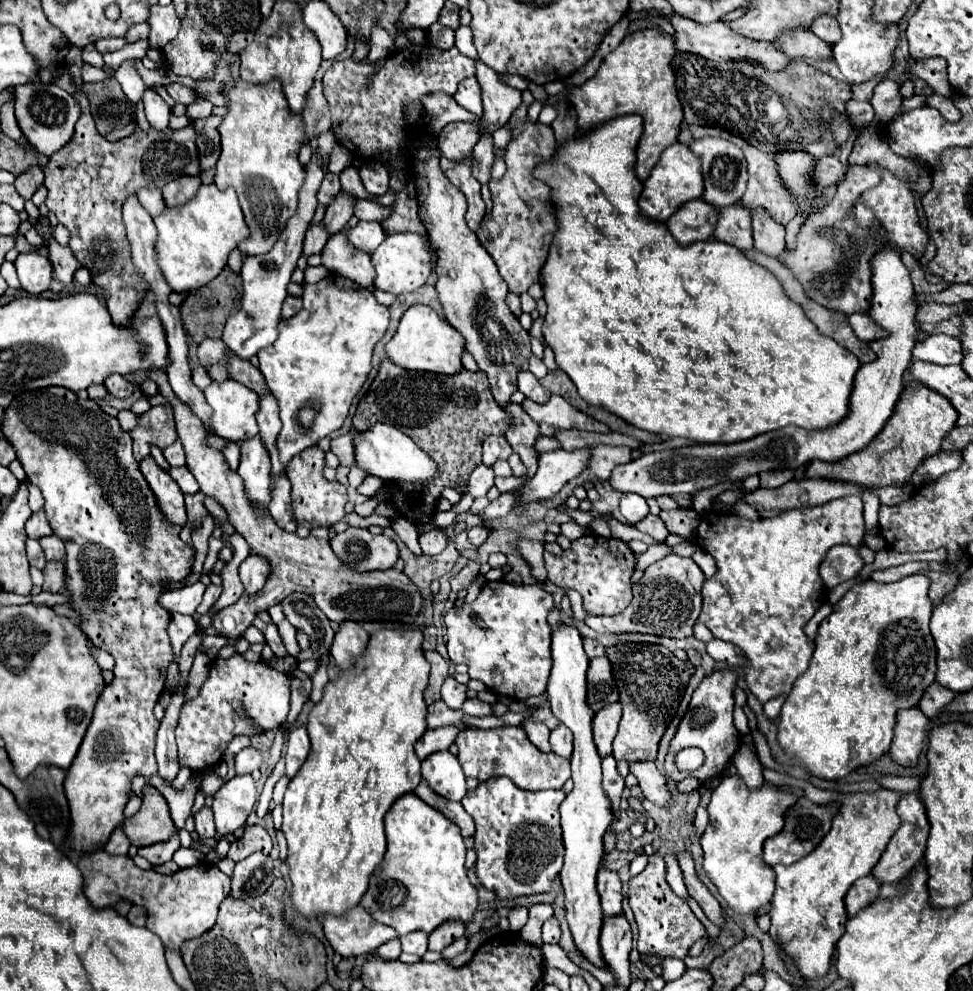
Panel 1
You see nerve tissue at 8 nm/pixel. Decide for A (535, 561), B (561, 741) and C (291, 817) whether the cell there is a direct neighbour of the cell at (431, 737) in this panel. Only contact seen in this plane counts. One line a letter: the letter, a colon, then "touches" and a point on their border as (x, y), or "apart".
A: apart
B: apart
C: touches (415, 742)

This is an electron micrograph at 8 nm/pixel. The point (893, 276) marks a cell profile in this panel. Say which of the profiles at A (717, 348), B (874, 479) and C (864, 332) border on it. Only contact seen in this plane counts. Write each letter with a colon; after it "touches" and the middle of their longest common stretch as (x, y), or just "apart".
A: touches (794, 425)
B: touches (870, 441)
C: touches (876, 324)

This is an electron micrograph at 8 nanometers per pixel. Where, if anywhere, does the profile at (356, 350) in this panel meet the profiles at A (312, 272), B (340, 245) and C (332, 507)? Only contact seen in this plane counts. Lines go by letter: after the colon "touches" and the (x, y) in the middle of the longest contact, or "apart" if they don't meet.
A: touches (319, 280)
B: touches (352, 280)
C: touches (298, 453)

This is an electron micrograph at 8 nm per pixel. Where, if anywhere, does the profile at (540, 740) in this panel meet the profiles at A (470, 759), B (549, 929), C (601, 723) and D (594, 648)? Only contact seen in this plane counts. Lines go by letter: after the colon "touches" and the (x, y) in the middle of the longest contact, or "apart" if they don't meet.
A: touches (532, 742)
B: apart
C: apart
D: apart

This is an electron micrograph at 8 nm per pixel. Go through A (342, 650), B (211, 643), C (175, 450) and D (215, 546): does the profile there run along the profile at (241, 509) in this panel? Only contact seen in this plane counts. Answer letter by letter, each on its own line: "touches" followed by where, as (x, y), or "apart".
A: touches (350, 621)
B: touches (227, 637)
C: touches (183, 449)
D: apart

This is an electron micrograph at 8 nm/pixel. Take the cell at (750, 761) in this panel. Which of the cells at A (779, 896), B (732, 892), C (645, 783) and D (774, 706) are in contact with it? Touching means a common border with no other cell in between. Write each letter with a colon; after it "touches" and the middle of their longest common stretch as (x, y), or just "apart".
A: touches (762, 775)
B: touches (746, 783)
C: apart
D: apart

